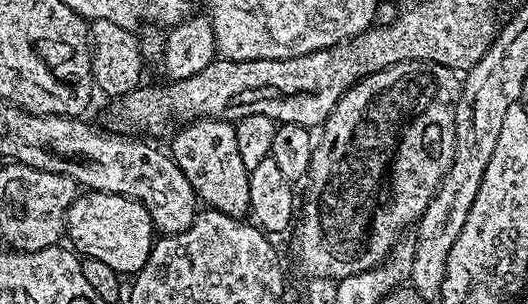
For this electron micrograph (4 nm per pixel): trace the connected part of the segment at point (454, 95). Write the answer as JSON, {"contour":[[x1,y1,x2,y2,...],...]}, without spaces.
{"contour":[[403,60,386,70,378,70,369,76,363,76,353,86,347,88,340,96,340,101,324,121,318,132,316,149,310,162,310,170,306,177,308,193,302,196,302,207,298,212,298,228,300,224,300,237,296,240,296,260,305,272,305,277,330,278,337,282,345,280,347,276,368,272,371,268,378,268,392,254,393,248,401,243,404,231,420,223,422,214,430,206,434,194,439,190,444,176,450,170,454,158,454,126,456,125,456,104,460,100,461,77,455,68,447,68,434,62,421,60]]}

